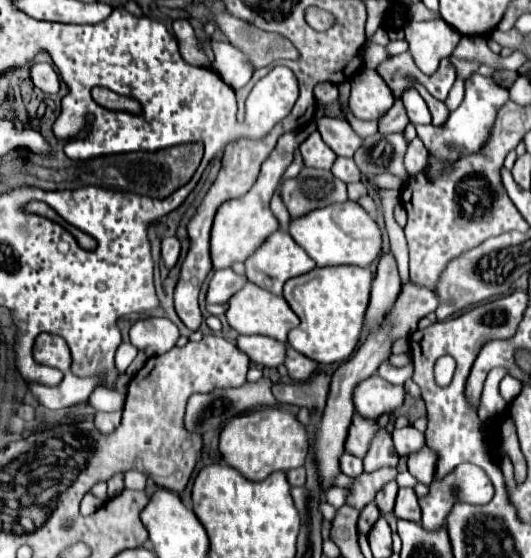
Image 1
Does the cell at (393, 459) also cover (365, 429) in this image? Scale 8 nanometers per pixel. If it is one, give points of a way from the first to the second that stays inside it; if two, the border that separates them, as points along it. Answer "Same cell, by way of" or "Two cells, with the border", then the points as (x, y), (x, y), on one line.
Two cells, with the border (363, 460), (364, 456), (369, 452), (371, 441), (373, 441), (374, 436), (377, 435), (377, 433), (380, 431), (380, 428)

